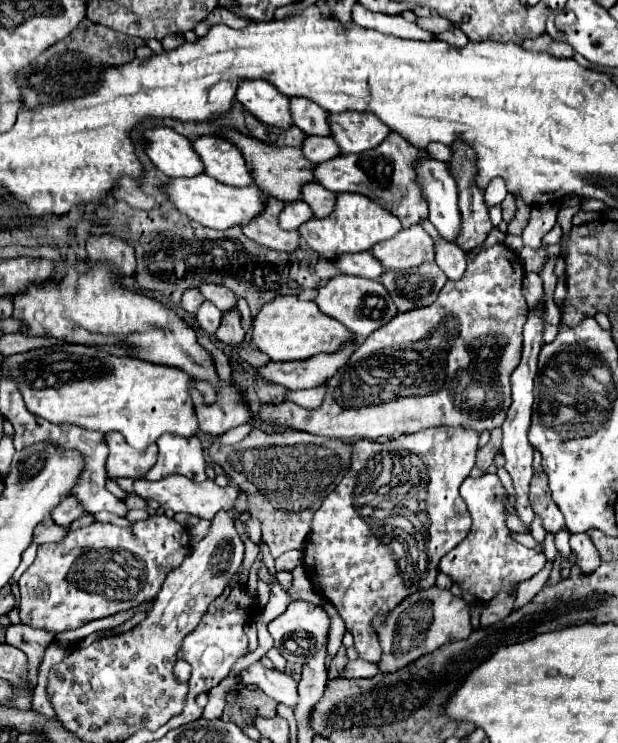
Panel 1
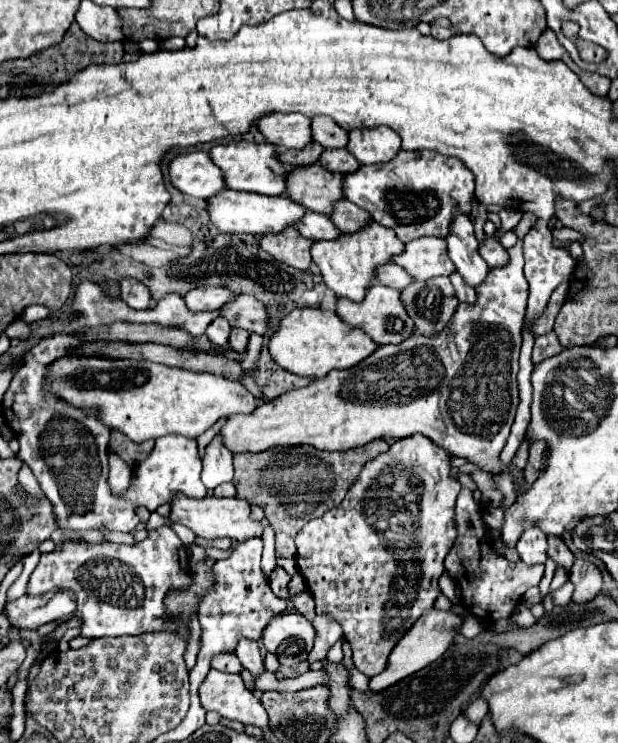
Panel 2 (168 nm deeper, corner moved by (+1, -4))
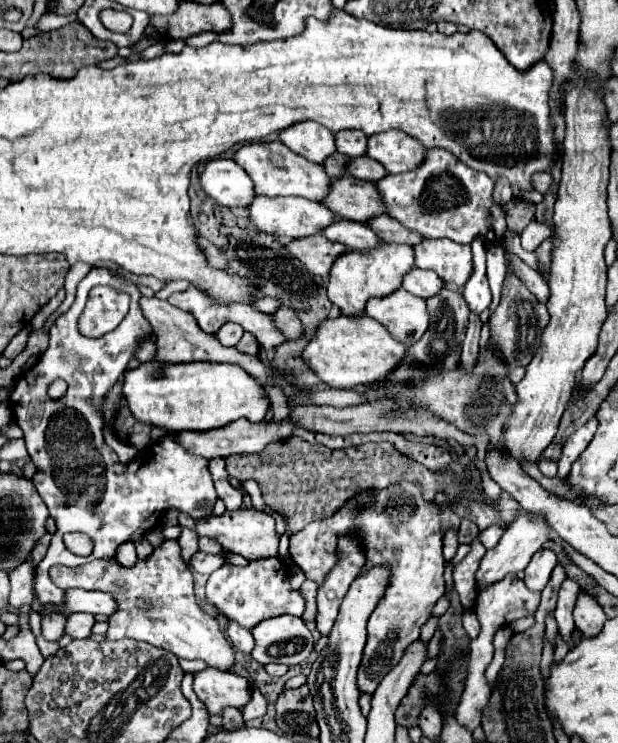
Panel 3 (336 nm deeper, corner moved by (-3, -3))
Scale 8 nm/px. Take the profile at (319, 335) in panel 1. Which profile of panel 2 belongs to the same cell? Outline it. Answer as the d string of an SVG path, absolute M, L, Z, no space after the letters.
M310 307L294 309L292 313L288 313L282 319L280 329L270 339L270 355L282 369L312 379L322 379L334 369L350 369L358 365L358 361L374 353L376 347L378 345L370 335L366 335L358 327L346 325L334 311Z

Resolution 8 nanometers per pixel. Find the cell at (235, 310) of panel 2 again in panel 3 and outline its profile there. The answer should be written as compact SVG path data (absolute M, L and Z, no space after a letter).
M280 306L274 314L272 314L272 320L276 324L276 328L282 332L284 338L298 338L302 334L302 324L298 320L298 316L286 308L286 306Z

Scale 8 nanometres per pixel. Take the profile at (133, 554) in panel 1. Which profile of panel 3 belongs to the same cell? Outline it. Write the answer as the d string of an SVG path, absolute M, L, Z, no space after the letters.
M164 540L154 552L138 560L134 566L122 566L116 558L114 560L92 560L78 568L54 566L50 568L52 582L66 590L66 588L84 588L84 590L98 590L108 592L114 596L118 608L114 616L108 618L108 640L122 640L134 638L148 642L152 646L164 648L178 658L200 658L206 660L212 668L230 670L234 664L234 652L228 640L222 636L216 618L202 612L194 598L194 578L188 564L182 560L178 540Z

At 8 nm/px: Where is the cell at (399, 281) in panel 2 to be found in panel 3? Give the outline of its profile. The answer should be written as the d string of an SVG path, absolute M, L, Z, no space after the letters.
M416 266L410 272L406 272L402 278L402 288L412 292L414 296L420 296L420 298L434 296L434 292L438 292L438 288L442 288L442 286L444 284L436 272L420 270Z

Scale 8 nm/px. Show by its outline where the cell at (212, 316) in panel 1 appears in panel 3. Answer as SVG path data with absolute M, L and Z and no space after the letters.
M230 322L230 324L224 324L224 326L216 332L216 338L220 340L222 346L236 346L238 340L242 338L242 334L244 334L244 328L242 328L240 324Z

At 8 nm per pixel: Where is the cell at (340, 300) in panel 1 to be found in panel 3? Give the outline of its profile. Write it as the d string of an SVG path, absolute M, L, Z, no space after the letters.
M402 288L382 298L370 298L364 314L378 320L394 340L406 346L418 342L428 328L426 302Z

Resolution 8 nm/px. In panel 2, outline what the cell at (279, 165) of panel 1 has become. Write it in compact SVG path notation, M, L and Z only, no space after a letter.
M310 165L294 169L288 175L288 195L308 211L330 215L334 211L334 201L344 197L342 193L342 173L332 173L322 165Z

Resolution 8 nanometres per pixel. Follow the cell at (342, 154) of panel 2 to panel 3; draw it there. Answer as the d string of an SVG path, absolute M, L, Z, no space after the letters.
M360 156L360 158L352 158L346 164L346 172L352 174L354 178L362 178L368 182L380 180L382 176L386 176L386 170L382 168L382 164L378 164L376 160L368 158L368 156Z

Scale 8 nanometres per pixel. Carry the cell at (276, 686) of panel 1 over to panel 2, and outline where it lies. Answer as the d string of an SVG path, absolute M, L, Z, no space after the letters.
M242 639L236 647L236 657L242 661L242 665L254 675L258 677L262 671L264 671L264 661L262 661L262 655L260 655L260 649L258 649L258 643L256 641L250 641L250 639Z

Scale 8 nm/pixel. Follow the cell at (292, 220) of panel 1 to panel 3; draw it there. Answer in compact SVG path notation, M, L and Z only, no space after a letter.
M338 218L330 226L322 228L320 234L326 236L328 240L340 242L346 248L356 248L356 250L372 248L372 246L380 244L380 238L370 228L366 228L366 224L350 222L350 220L342 220L342 218Z

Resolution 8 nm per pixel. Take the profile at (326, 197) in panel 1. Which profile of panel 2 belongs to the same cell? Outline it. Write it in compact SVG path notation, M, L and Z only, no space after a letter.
M342 199L334 205L334 213L330 215L330 219L342 233L356 233L356 231L364 229L368 223L372 223L370 213L366 213L364 209L358 209L358 205L354 205L346 199Z

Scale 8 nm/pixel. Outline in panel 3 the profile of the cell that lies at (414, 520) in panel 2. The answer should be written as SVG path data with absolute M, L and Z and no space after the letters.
M400 480L396 484L390 484L388 488L376 490L374 492L374 504L358 506L354 500L348 500L340 508L338 514L334 514L326 520L308 524L294 538L290 538L290 556L292 556L294 564L298 564L300 570L304 572L304 576L314 580L316 584L324 584L330 570L338 564L338 538L340 536L360 538L360 542L364 546L364 556L366 556L366 564L362 566L360 576L366 574L368 570L372 570L374 566L386 566L390 570L386 592L378 600L376 608L374 608L374 612L370 614L370 620L368 620L368 642L366 642L366 648L364 648L362 668L358 670L358 688L362 692L374 692L376 686L380 684L380 680L398 664L404 650L420 636L422 624L430 618L436 602L444 594L444 566L446 566L446 560L442 556L442 522L440 522L440 514L442 514L442 510L436 504L424 500L422 486L418 482Z

